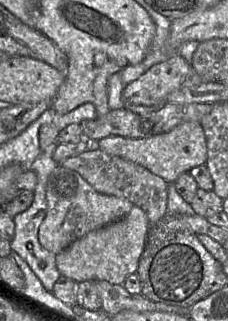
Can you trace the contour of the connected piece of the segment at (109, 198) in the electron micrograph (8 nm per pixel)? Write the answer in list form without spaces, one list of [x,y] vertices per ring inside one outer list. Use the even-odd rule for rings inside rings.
[[[62,164],[48,178],[46,202],[46,217],[39,227],[38,239],[46,250],[56,255],[87,233],[123,218],[134,207],[125,198],[97,192],[79,173]]]

